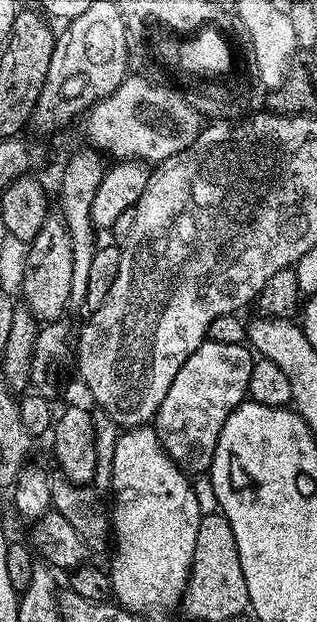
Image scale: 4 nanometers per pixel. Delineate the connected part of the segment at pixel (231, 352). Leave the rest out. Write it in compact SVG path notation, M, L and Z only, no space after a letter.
M206 340L198 350L191 352L191 356L187 356L183 368L175 372L175 380L171 380L171 388L167 388L167 396L163 396L163 404L159 404L157 409L155 429L161 446L169 453L169 459L186 475L201 476L211 468L215 444L225 418L236 406L246 401L254 361L254 355L242 344L219 344Z

